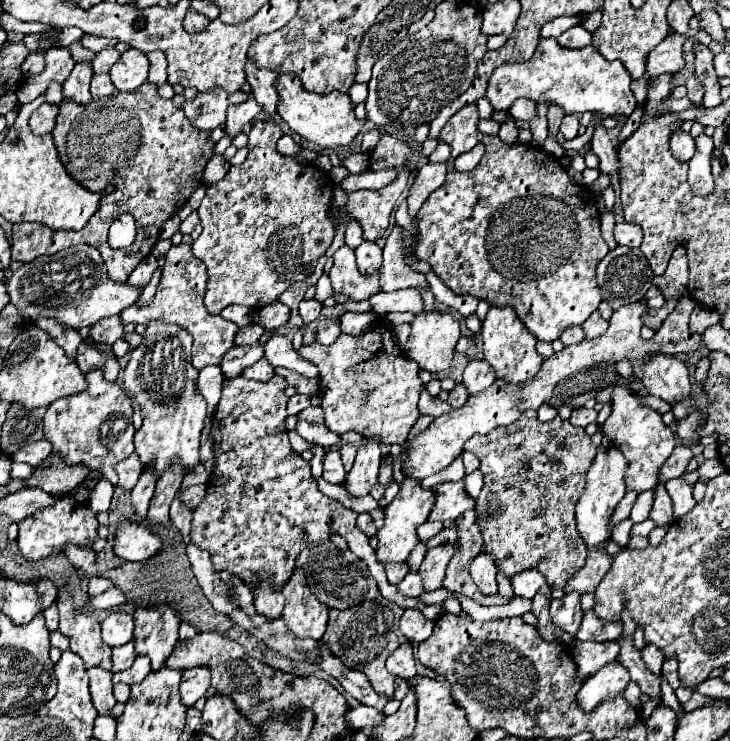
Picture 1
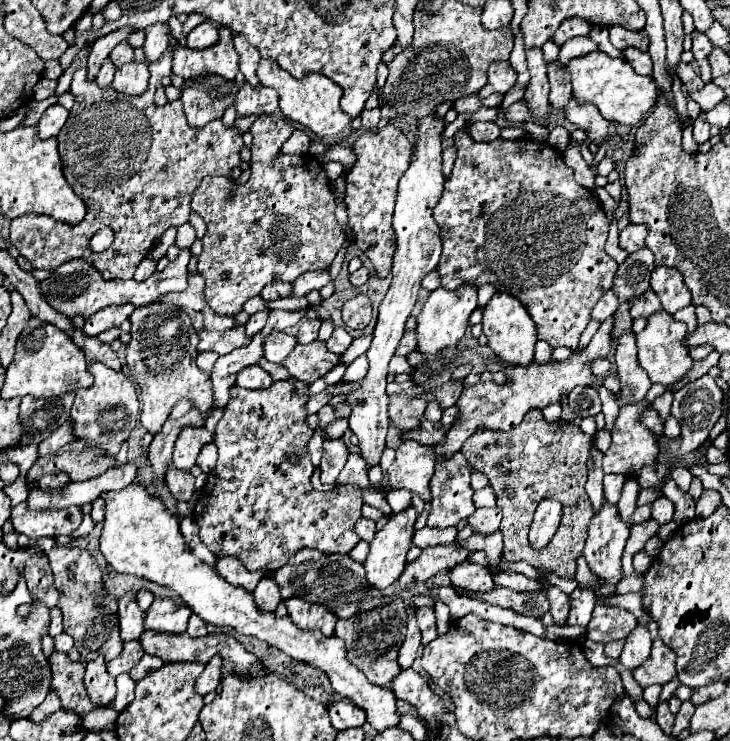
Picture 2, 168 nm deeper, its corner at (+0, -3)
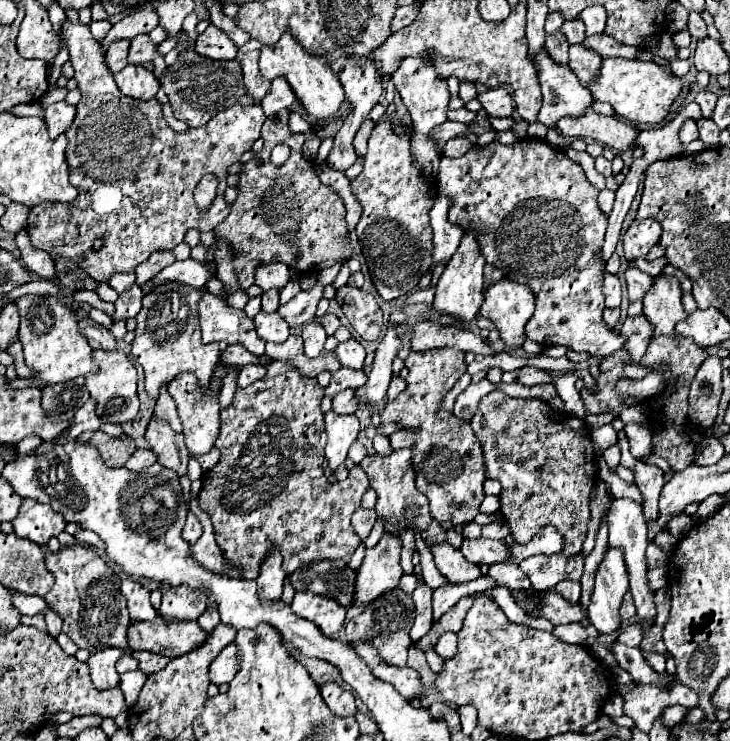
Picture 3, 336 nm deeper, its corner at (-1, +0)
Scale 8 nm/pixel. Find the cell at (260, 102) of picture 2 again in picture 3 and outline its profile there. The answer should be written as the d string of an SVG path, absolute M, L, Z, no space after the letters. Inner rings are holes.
M249 51L249 53L241 59L241 67L243 67L245 87L249 89L249 95L259 101L259 99L269 91L269 85L271 85L271 83L259 73L257 59L259 59L259 51Z

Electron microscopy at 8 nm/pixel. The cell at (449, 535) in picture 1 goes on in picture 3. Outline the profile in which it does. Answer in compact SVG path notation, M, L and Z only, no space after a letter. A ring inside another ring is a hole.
M495 521L495 523L489 523L489 525L483 525L483 537L489 537L489 539L503 539L505 541L505 537L509 537L511 533L509 533L509 529L507 529L507 525L503 523L503 521Z

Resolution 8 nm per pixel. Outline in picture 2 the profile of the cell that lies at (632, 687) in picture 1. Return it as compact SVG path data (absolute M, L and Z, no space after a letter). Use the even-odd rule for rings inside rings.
M656 638L652 642L652 654L646 658L642 666L634 670L634 680L646 688L652 684L666 684L672 678L676 678L676 656L674 652L660 640Z

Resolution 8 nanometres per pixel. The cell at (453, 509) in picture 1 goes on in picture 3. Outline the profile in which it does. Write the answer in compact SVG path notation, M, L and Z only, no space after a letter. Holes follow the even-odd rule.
M429 349L411 351L405 359L409 369L405 391L389 401L381 413L381 423L397 423L397 429L415 429L417 435L443 435L439 441L415 441L411 447L411 465L415 469L415 485L429 499L431 515L441 521L451 521L453 527L469 523L479 513L485 497L483 481L485 459L483 449L469 421L457 419L451 411L441 409L443 397L453 389L459 377L467 371L465 353L459 349Z

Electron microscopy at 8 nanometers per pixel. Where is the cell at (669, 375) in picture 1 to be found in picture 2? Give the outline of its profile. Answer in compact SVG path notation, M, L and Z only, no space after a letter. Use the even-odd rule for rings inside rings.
M664 310L656 312L648 320L646 330L636 336L640 366L648 372L648 376L654 384L662 384L668 390L672 390L672 384L676 384L680 378L684 378L688 374L688 370L692 368L694 362L688 356L688 348L684 344L684 338L686 338L686 324L672 320L672 316Z

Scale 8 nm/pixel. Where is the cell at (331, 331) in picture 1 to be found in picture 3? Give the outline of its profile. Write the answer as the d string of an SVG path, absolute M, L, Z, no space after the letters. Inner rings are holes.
M349 339L345 343L341 343L337 349L335 349L339 361L343 367L349 367L349 369L355 369L355 371L363 371L365 367L365 349L359 341L355 339Z

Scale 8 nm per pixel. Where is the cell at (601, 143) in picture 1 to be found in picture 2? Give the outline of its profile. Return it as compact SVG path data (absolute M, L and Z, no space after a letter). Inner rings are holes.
M570 100L570 104L564 110L566 118L578 128L584 128L590 134L590 138L608 138L606 134L610 132L610 122L602 118L598 108L594 108L592 104L578 104L576 100Z

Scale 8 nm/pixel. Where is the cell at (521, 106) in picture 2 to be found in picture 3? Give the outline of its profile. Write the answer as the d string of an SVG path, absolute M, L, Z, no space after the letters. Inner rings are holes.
M497 87L497 89L489 89L485 93L479 93L477 99L479 99L479 103L483 105L483 109L489 115L495 115L495 117L511 117L511 113L513 113L511 95L503 87Z

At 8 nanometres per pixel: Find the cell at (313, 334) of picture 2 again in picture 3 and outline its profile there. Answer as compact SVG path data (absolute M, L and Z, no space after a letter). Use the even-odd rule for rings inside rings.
M311 321L303 327L303 341L305 341L305 355L307 357L317 357L323 351L327 333L323 331L323 325L317 321Z

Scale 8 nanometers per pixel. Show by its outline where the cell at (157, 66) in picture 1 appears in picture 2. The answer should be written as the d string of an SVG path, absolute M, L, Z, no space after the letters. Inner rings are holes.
M152 24L144 32L146 32L144 54L146 54L146 62L152 64L152 60L158 60L162 56L162 52L168 48L166 34L170 32L170 28L168 28L168 24Z

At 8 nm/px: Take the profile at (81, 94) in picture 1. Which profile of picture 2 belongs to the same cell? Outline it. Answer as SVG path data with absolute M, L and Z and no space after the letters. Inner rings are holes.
M124 28L124 30L116 30L116 32L110 32L102 38L98 38L94 44L92 44L92 52L88 56L88 80L94 80L94 76L98 74L102 62L108 58L110 50L120 44L122 40L126 40L126 36L130 34L132 30L130 28Z

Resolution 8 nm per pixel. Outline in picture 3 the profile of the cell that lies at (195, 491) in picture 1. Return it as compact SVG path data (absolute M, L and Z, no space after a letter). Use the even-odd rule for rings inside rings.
M153 417L147 425L145 439L147 439L149 447L159 455L161 465L177 471L179 475L187 473L189 453L183 443L183 435L175 433L167 421Z

